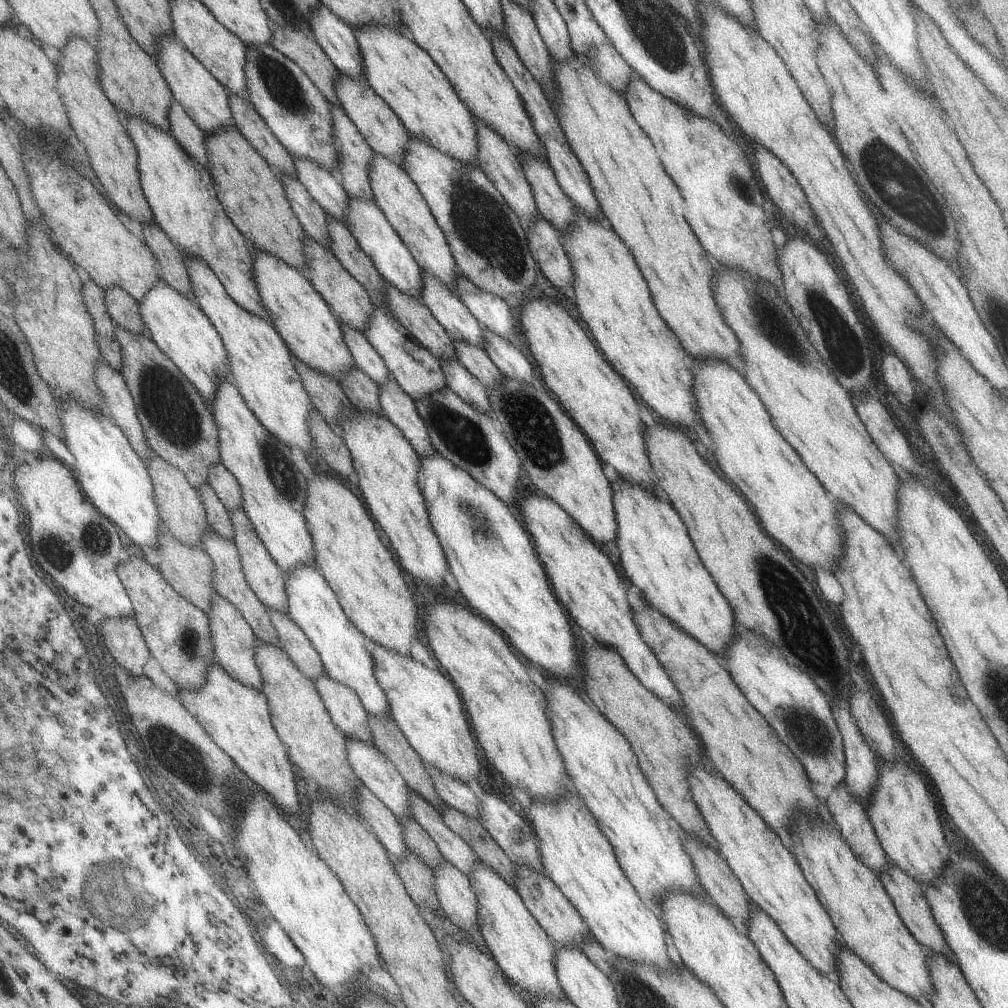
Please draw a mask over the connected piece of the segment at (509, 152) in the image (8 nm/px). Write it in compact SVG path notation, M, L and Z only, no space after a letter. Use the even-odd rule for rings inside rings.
M474 118L477 128L477 164L484 171L484 174L494 183L500 191L508 206L519 216L525 226L539 216L531 186L524 174L518 152L510 146L501 134L498 134L491 126L488 126L480 119Z

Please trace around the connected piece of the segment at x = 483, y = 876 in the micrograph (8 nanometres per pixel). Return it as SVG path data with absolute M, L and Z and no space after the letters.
M478 860L475 866L467 874L472 890L477 900L477 922L480 934L484 938L488 950L494 956L494 960L500 967L502 974L512 980L522 992L532 992L533 998L564 997L555 969L555 944L546 934L546 931L538 924L538 921L530 914L524 901L516 892L516 889L508 884L491 866Z

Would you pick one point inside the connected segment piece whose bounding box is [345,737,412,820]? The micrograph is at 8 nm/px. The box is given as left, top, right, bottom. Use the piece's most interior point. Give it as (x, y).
(373, 769)

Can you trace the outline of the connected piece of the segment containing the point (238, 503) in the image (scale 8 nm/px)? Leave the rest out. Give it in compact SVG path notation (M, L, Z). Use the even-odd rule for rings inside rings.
M220 462L213 464L207 474L207 483L222 501L228 512L243 506L241 490L236 477Z

